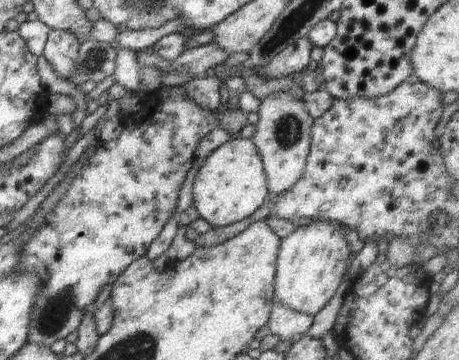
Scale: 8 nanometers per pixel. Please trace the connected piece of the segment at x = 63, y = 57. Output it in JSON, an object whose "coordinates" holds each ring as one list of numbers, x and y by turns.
{"coordinates":[[50,30,48,33,44,55,59,77,69,80,74,73,79,46,78,39,69,32]]}

